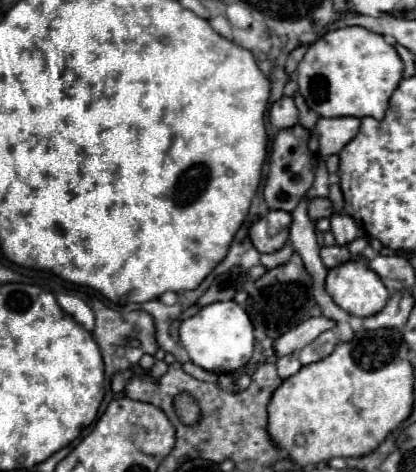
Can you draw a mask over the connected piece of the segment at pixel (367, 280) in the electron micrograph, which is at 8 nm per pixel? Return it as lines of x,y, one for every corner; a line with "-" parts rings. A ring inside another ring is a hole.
352,257
340,263
338,267
330,269
326,277
326,291
334,299
336,305
340,305
344,311
358,315
358,317
368,317
368,315
378,313
388,301
386,285
382,283
382,279
378,279
378,273
370,269
368,259
364,257

